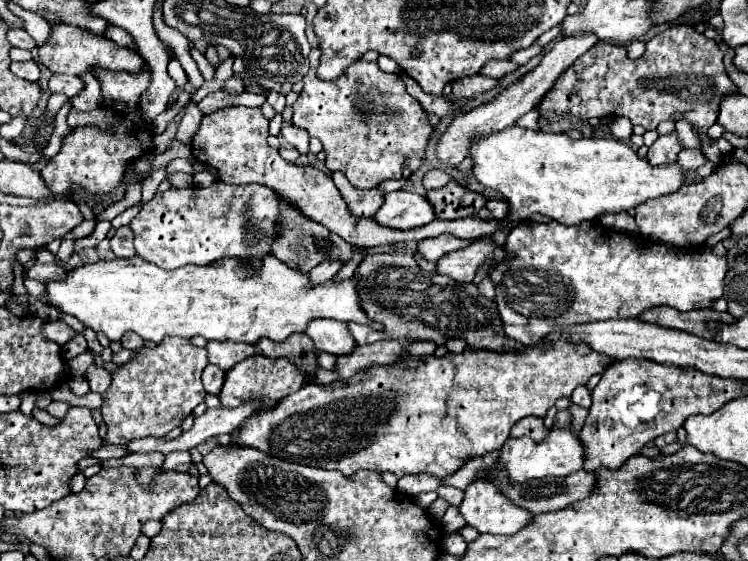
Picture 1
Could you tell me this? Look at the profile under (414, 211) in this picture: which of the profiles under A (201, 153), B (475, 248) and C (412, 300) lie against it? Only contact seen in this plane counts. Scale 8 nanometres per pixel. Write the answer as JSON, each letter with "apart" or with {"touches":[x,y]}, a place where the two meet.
{"A":{"touches":[400,230]},"B":"apart","C":"apart"}

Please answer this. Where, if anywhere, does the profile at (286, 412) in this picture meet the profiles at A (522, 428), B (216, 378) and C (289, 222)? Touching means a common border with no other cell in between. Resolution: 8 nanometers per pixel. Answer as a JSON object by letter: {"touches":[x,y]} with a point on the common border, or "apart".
{"A":{"touches":[521,418]},"B":"apart","C":"apart"}

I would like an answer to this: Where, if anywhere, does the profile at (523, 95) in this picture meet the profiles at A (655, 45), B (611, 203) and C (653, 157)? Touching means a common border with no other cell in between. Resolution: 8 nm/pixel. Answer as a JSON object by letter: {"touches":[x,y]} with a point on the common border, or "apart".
{"A":{"touches":[563,71]},"B":{"touches":[485,133]},"C":"apart"}

